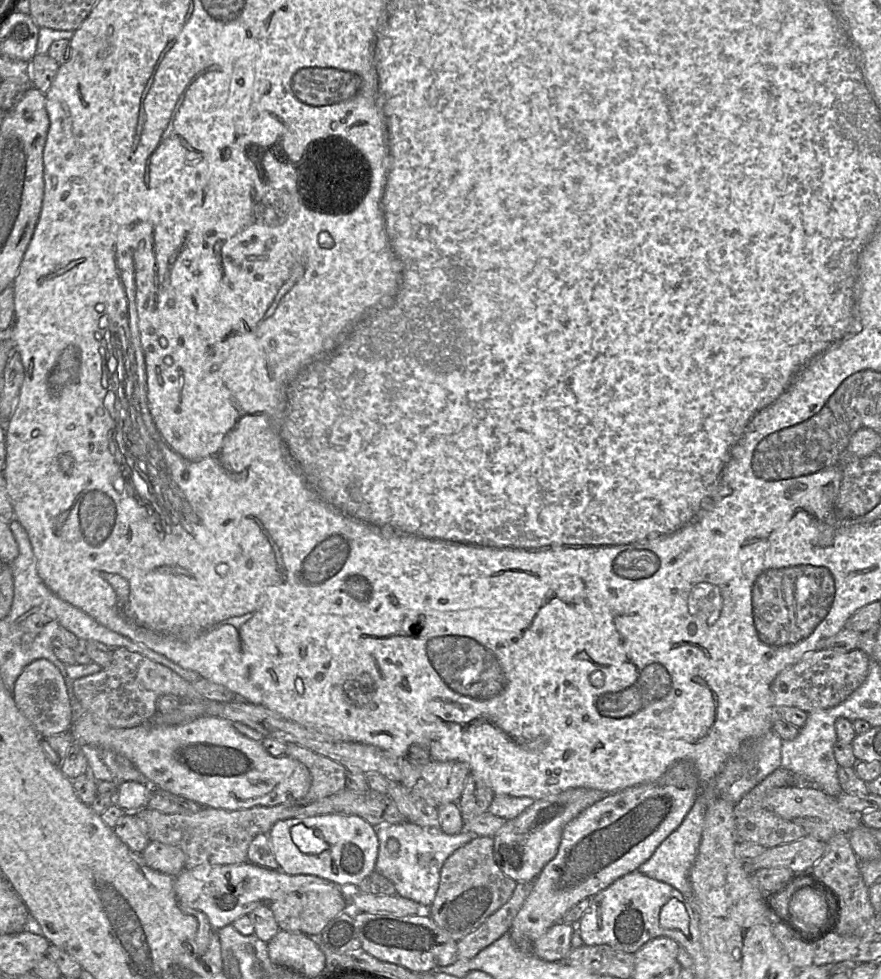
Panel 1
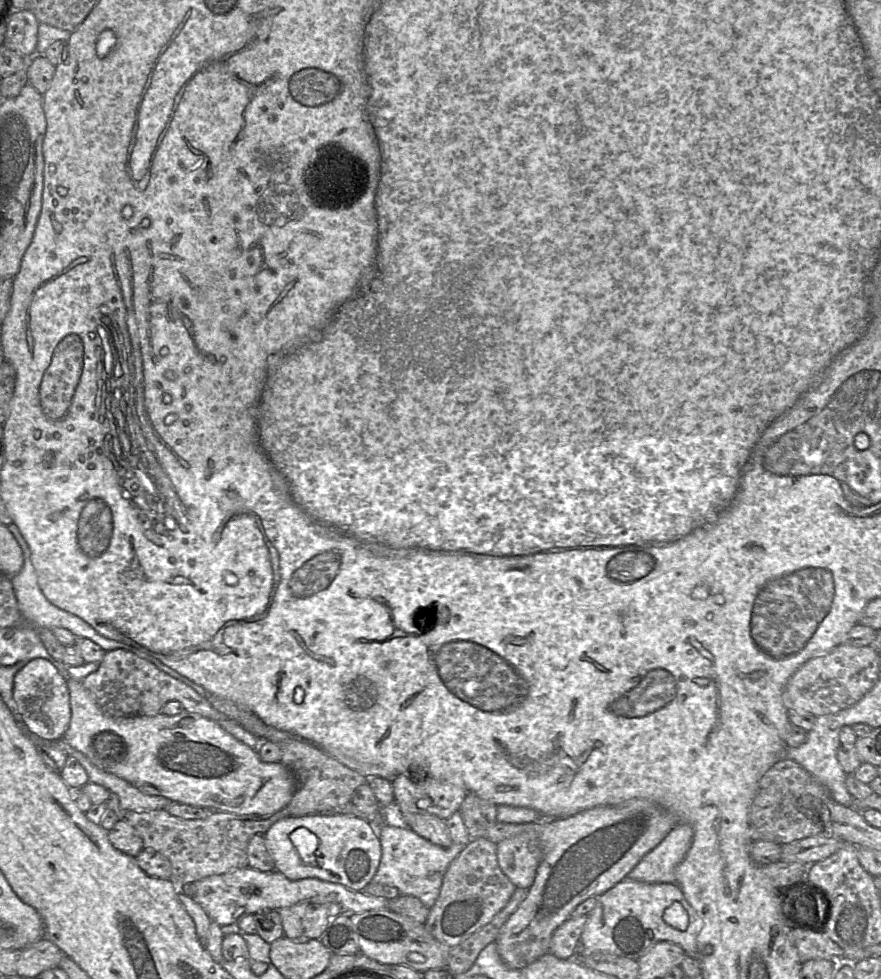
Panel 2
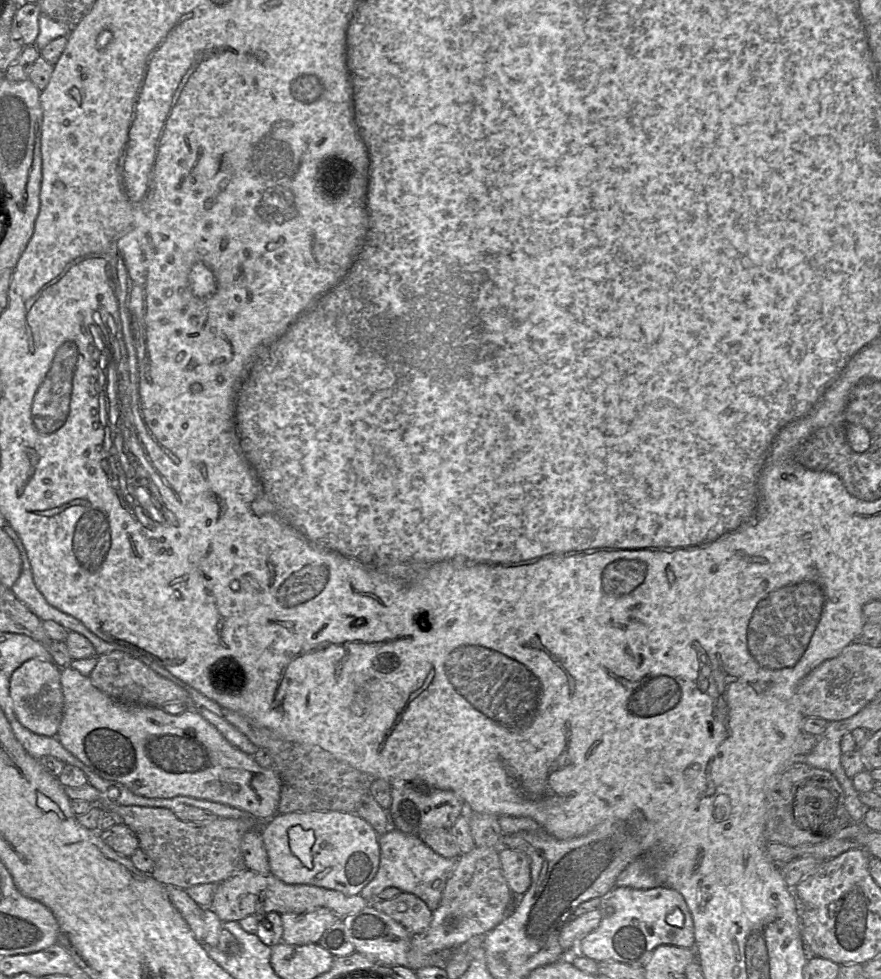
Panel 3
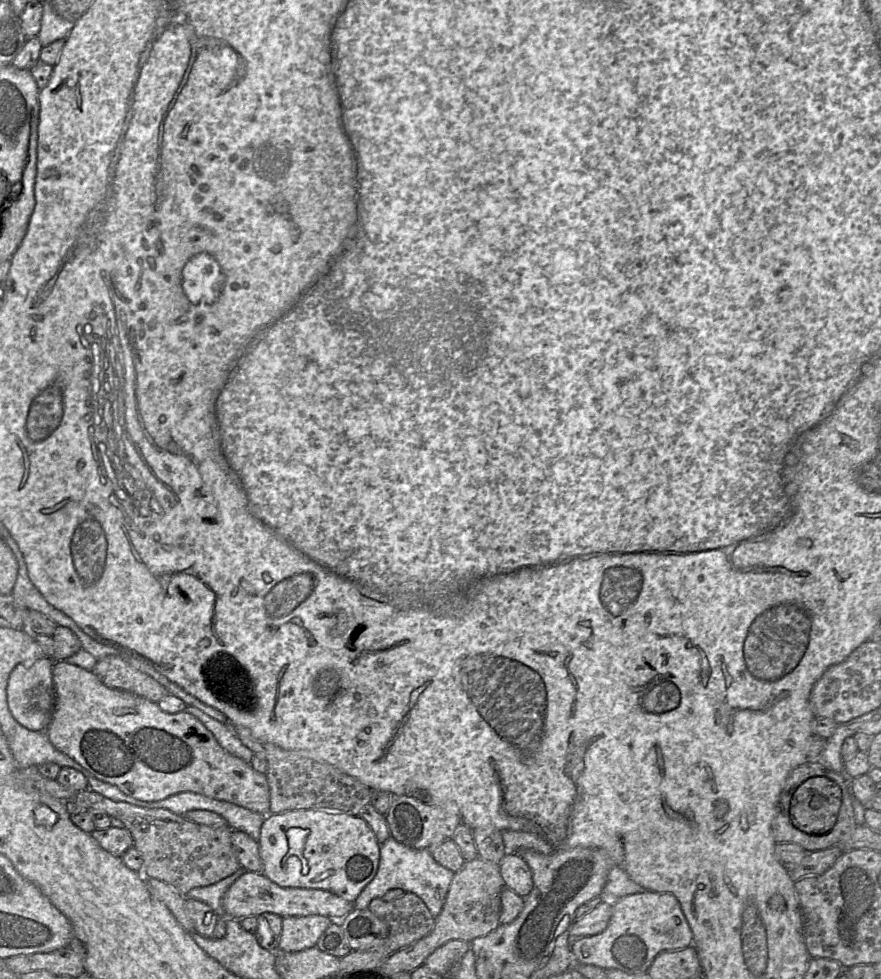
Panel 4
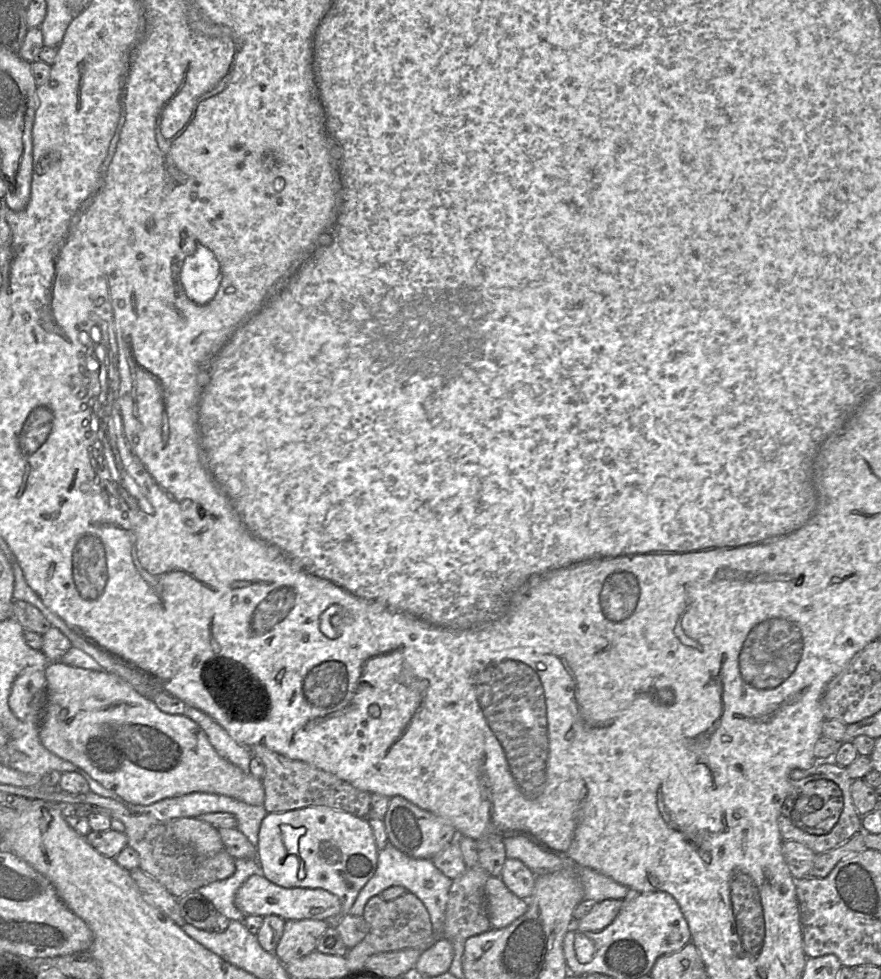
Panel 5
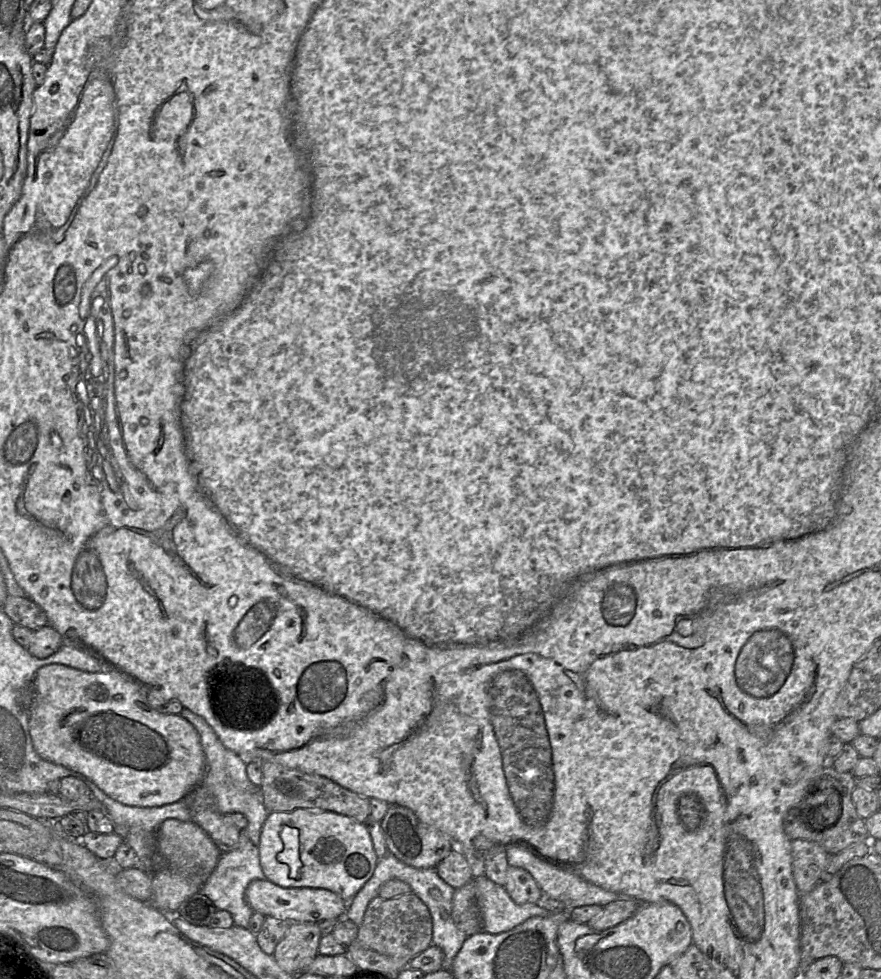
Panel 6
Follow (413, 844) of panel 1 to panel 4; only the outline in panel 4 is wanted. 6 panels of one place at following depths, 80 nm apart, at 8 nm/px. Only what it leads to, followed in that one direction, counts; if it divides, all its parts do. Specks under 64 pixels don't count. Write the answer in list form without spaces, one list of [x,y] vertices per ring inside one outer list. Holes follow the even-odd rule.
[[[389,836],[380,844],[377,873],[353,902],[354,908],[367,909],[374,898],[383,897],[390,889],[400,888],[421,898],[435,919],[442,910],[453,875],[451,870],[435,861],[428,849],[410,848]]]

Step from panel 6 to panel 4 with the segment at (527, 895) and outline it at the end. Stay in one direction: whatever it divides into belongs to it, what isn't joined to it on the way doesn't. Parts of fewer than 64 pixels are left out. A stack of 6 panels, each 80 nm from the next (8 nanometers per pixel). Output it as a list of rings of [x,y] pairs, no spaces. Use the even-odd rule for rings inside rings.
[[[506,853],[499,868],[506,887],[523,898],[530,893],[533,886],[532,872],[518,853]]]

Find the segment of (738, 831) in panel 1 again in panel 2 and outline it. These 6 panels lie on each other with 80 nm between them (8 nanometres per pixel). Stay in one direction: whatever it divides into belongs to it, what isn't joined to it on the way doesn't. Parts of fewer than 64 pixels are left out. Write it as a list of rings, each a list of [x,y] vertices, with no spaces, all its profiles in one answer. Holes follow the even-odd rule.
[[[782,759],[774,764],[761,778],[749,809],[749,826],[751,840],[771,841],[784,845],[800,839],[823,833],[821,822],[821,806],[830,800],[828,789],[816,782],[817,780],[799,763]]]

